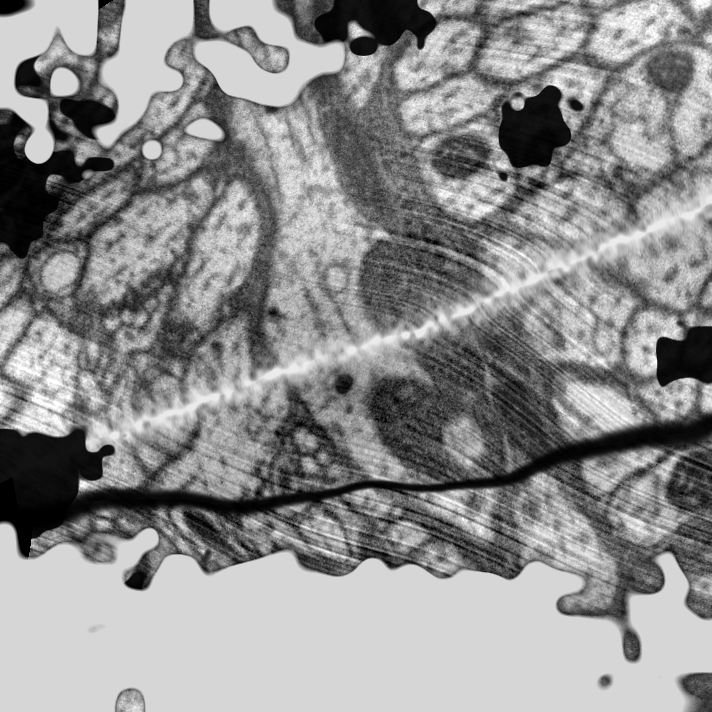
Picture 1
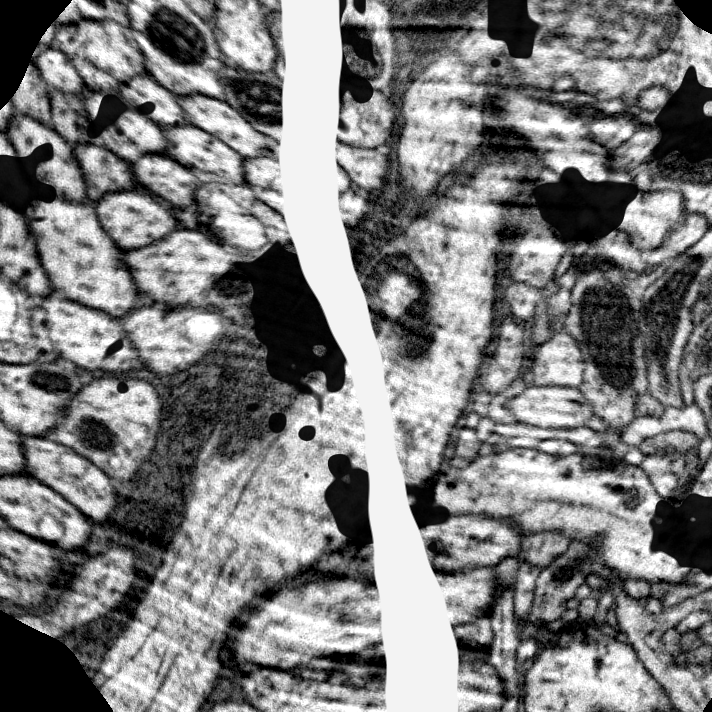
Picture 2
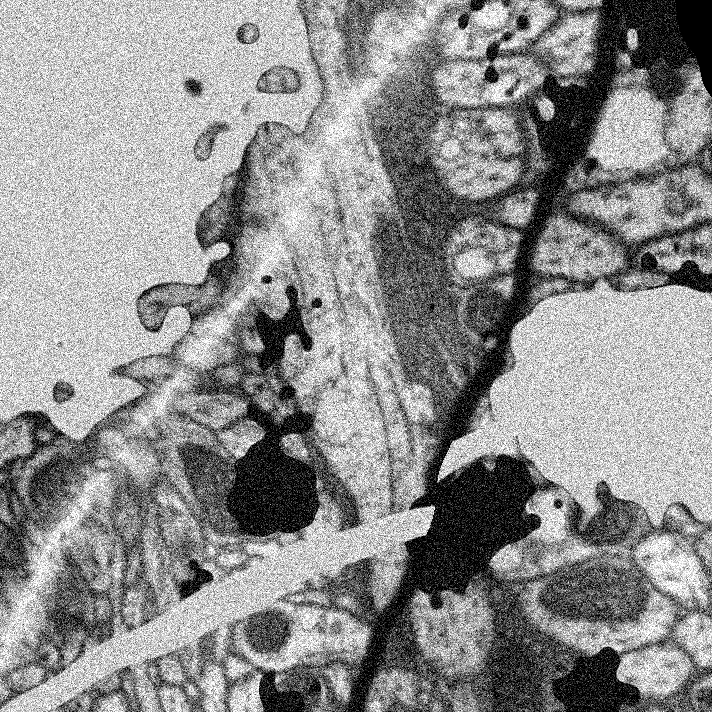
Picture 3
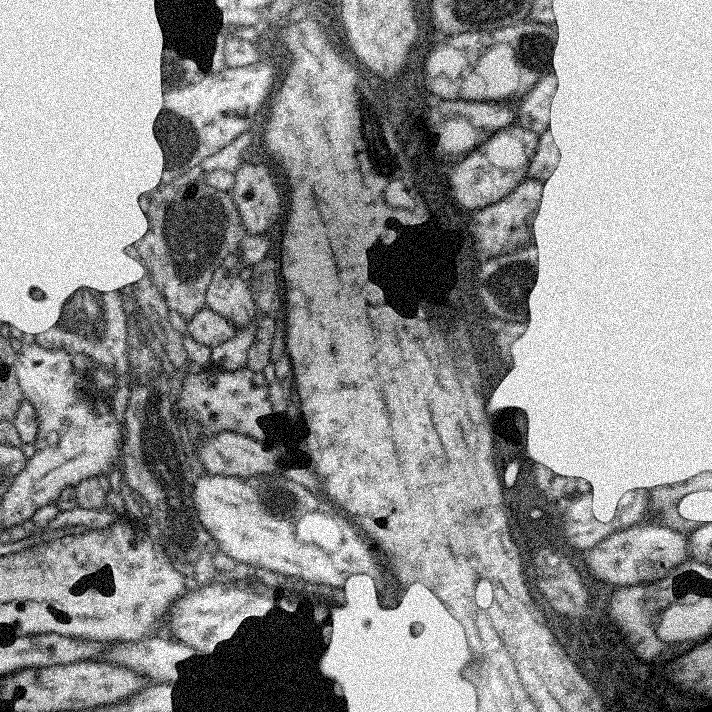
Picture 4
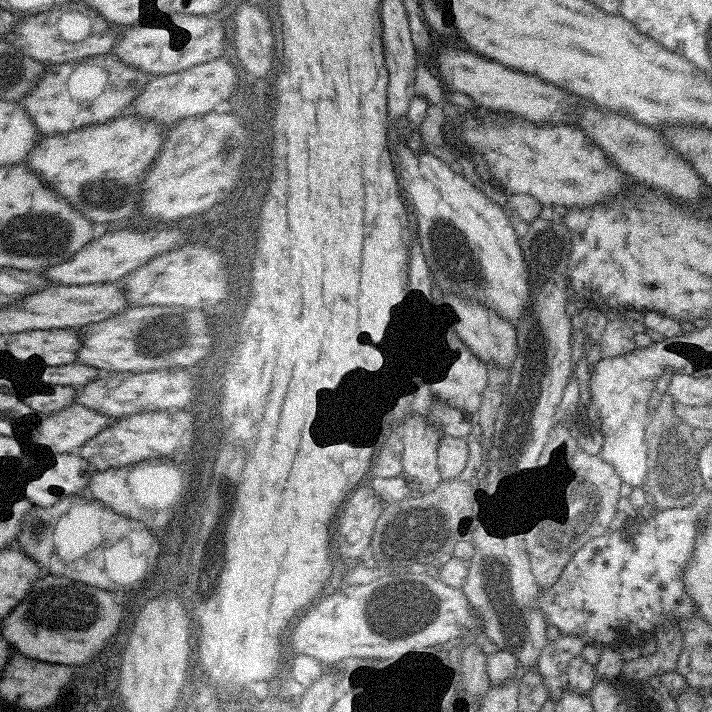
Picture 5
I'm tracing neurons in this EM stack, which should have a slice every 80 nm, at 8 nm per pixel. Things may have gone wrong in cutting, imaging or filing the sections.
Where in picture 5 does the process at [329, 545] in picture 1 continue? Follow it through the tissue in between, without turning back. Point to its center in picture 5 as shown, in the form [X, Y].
[420, 439]

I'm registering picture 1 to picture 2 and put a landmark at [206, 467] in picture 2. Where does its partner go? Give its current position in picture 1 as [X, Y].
[378, 234]

